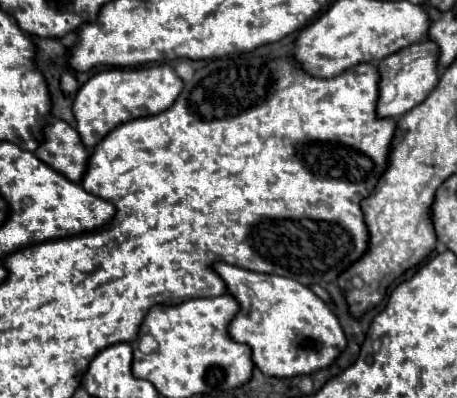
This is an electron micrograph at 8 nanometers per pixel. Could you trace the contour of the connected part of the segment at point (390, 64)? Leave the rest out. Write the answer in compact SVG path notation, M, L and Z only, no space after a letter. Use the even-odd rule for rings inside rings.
M422 41L416 45L410 45L378 63L380 69L380 99L378 99L378 115L380 117L392 117L398 119L404 113L408 113L412 107L420 105L428 93L436 87L438 83L438 53L440 47L434 41Z

